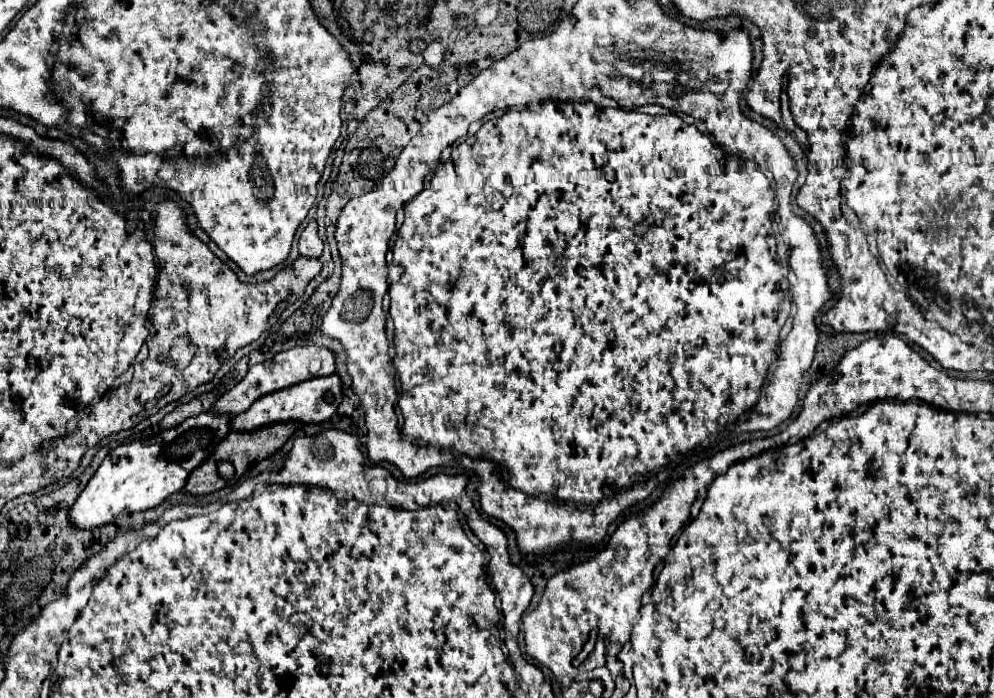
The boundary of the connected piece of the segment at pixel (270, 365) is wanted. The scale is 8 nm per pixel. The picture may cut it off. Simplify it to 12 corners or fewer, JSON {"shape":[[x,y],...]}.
{"shape":[[295,346],[249,368],[215,412],[245,412],[257,398],[335,372],[323,346]]}

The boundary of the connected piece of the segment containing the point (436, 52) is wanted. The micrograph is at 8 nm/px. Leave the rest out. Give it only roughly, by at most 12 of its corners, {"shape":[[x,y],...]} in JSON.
{"shape":[[431,42],[425,48],[425,64],[443,64],[443,46]]}

